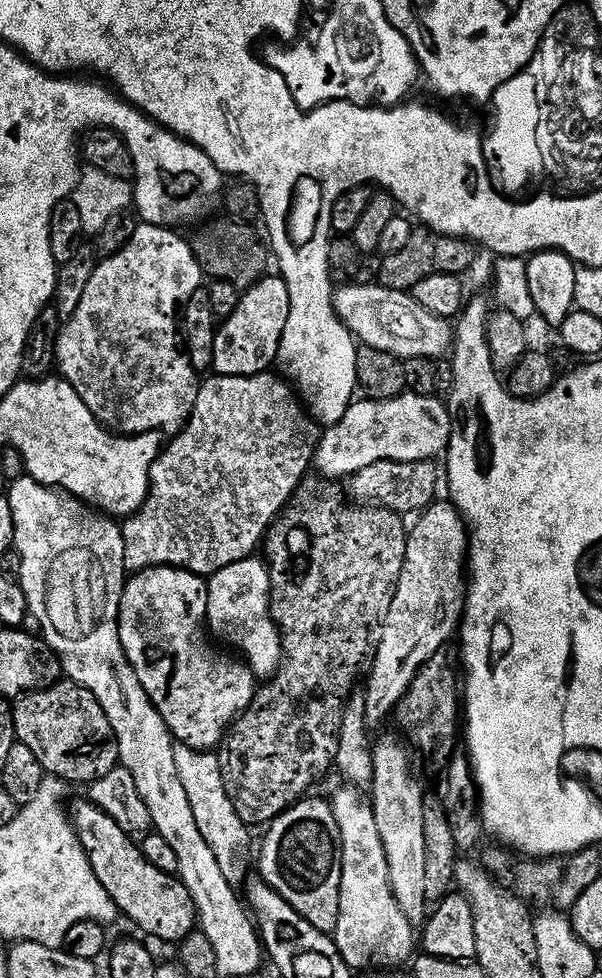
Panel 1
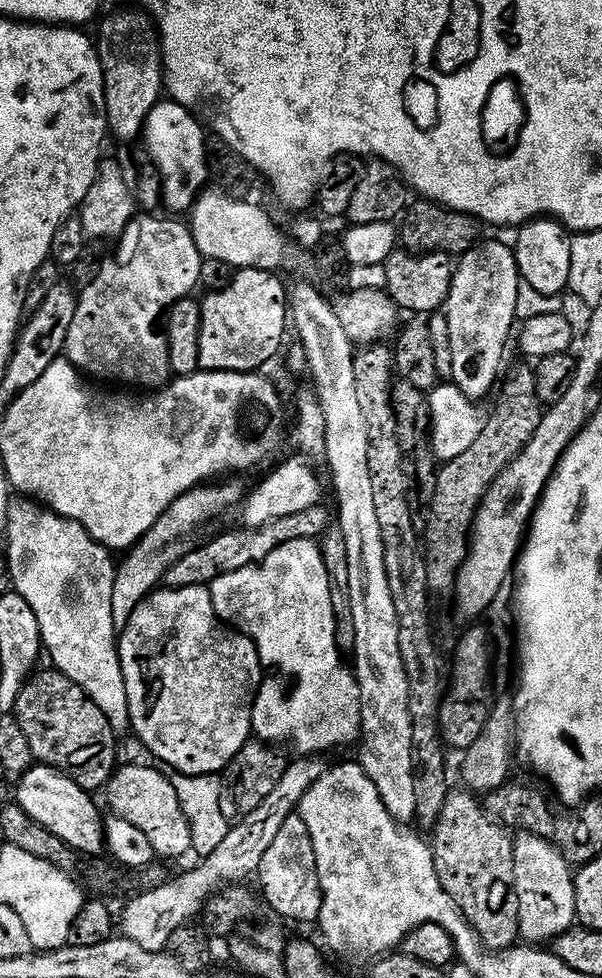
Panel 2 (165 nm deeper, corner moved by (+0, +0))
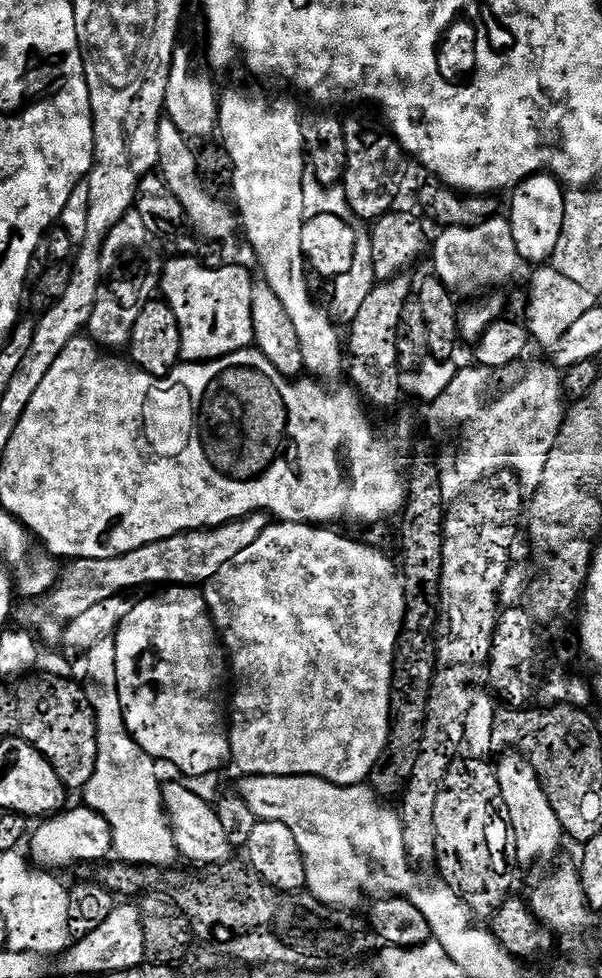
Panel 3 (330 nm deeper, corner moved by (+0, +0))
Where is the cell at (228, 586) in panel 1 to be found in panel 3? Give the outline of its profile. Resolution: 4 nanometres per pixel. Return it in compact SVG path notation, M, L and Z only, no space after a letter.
M272 522L266 530L262 530L262 534L258 534L258 538L254 538L253 544L246 546L246 550L242 550L242 554L238 554L235 558L230 558L230 562L226 562L226 566L222 566L222 570L218 570L218 574L214 574L214 578L203 585L202 591L208 610L212 614L212 620L216 623L217 633L222 641L223 647L226 649L227 659L230 661L230 723L228 725L228 737L230 738L230 746L232 747L233 765L237 764L241 768L244 776L317 776L331 784L340 784L344 788L351 784L365 783L371 777L374 770L374 762L378 762L378 758L386 750L388 745L388 735L392 729L392 667L394 666L394 658L396 657L396 647L400 641L400 631L404 625L404 615L406 614L406 586L404 585L404 573L401 565L396 564L383 552L380 548L371 548L368 544L363 544L360 540L351 540L348 536L339 536L338 533L332 532L331 527L317 526L315 524L290 524L287 522Z

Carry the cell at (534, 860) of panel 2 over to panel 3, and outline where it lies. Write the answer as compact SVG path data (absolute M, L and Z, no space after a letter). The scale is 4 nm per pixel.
M516 750L504 755L496 764L496 777L501 787L503 801L508 812L508 823L514 854L524 862L548 860L558 850L564 831L549 799L546 798L544 787L537 780L537 772L523 753Z

